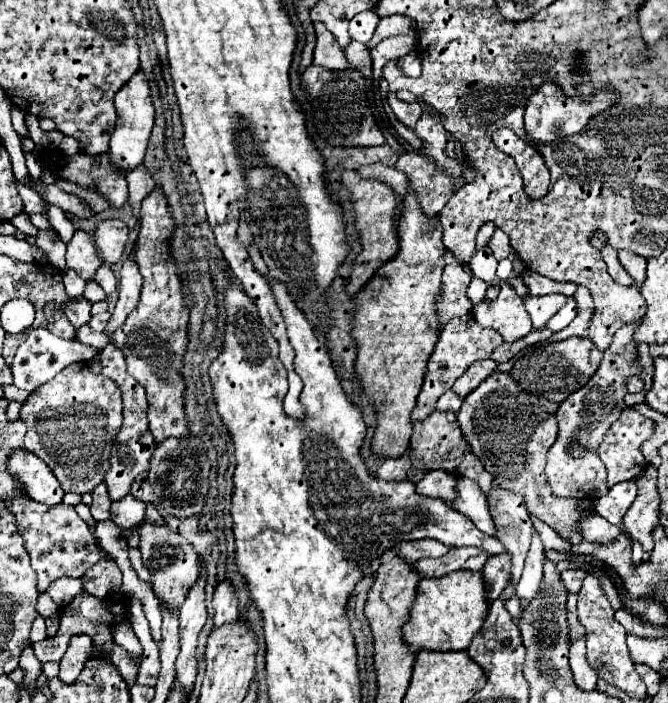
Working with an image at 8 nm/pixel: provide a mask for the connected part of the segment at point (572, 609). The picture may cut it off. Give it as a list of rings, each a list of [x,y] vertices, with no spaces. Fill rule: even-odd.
[[[570,593],[568,595],[568,603],[566,603],[566,609],[568,609],[568,627],[569,627],[569,646],[571,643],[583,638],[585,636],[585,629],[580,625],[578,617],[576,617],[576,595]]]

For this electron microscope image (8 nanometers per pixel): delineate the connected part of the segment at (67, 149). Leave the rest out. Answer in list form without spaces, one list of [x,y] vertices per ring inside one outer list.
[[[64,135],[64,139],[62,139],[62,143],[58,145],[58,149],[60,149],[64,155],[76,155],[76,153],[80,151],[80,147],[78,147],[78,139],[74,139],[74,137],[66,137],[66,135]]]

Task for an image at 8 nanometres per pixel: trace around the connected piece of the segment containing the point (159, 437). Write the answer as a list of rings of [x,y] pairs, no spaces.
[[[156,187],[142,203],[142,217],[140,217],[140,233],[136,245],[136,263],[140,265],[140,273],[144,277],[142,293],[136,309],[128,315],[126,323],[118,327],[112,335],[106,331],[90,331],[84,325],[76,339],[84,345],[98,349],[98,353],[108,345],[116,345],[124,357],[128,373],[146,389],[148,399],[148,421],[150,431],[154,435],[154,443],[160,445],[166,437],[186,437],[188,421],[182,411],[182,395],[184,395],[184,381],[180,375],[182,355],[188,345],[186,327],[188,327],[188,309],[182,301],[180,279],[176,275],[176,265],[168,253],[168,239],[174,231],[174,219],[170,217],[170,209],[166,205],[164,193]]]

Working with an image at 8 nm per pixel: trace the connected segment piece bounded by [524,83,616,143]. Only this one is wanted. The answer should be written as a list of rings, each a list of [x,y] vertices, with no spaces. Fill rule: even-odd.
[[[544,83],[540,85],[540,89],[530,97],[528,105],[526,105],[526,113],[524,113],[524,127],[526,133],[534,139],[534,141],[554,141],[556,137],[562,135],[574,135],[580,133],[584,129],[584,125],[588,123],[590,117],[594,117],[596,113],[602,113],[606,107],[610,107],[616,101],[614,93],[610,91],[598,91],[596,97],[592,101],[582,101],[582,99],[566,99],[562,95],[562,91],[558,89],[556,83]]]

